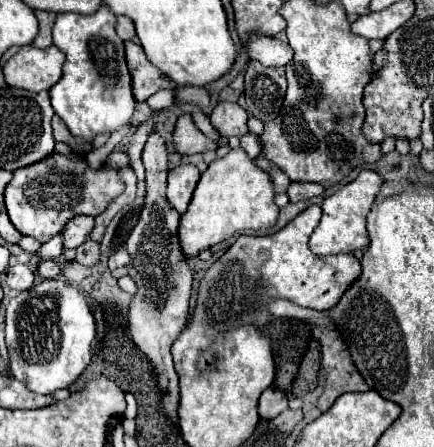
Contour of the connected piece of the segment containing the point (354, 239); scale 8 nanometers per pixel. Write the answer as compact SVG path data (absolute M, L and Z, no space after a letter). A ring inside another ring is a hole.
M362 170L354 182L346 184L344 188L340 188L332 196L328 196L322 202L320 224L316 226L316 230L310 236L310 250L316 256L328 256L328 254L356 252L356 250L366 248L370 244L368 232L366 232L366 214L370 212L382 184L384 184L384 180L376 172Z

